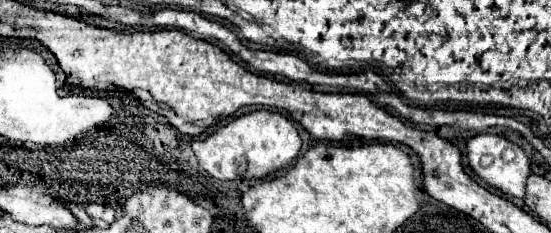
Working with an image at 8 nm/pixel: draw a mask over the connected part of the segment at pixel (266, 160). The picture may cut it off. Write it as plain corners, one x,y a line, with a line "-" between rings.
257,110
235,118
227,126
217,128
205,140
195,140
191,144
199,166
217,180
235,178
265,178
271,172
285,168
301,150
301,138
293,122
277,112

